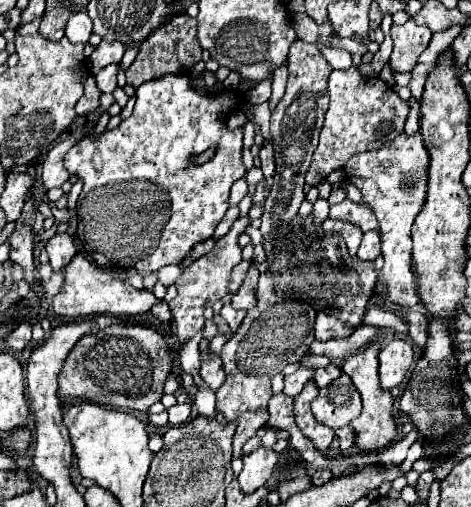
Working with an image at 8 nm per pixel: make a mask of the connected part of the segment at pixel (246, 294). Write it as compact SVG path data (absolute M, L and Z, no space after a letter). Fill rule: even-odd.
M251 264L247 278L243 280L241 288L237 294L233 294L231 298L231 306L237 310L251 310L253 306L257 306L257 298L255 298L255 288L257 288L257 280L259 280L259 268L255 264Z

